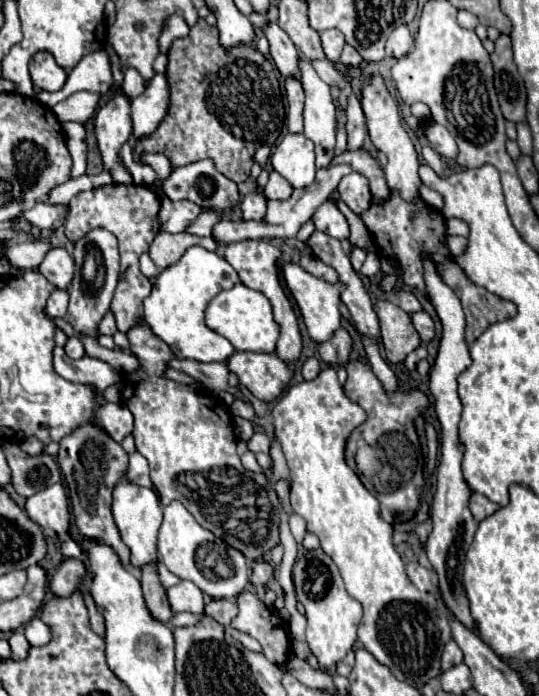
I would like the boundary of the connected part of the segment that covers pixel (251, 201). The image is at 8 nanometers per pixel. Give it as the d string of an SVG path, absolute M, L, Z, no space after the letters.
M262 192L256 194L248 194L242 200L242 212L244 212L244 220L260 220L266 214L266 198Z

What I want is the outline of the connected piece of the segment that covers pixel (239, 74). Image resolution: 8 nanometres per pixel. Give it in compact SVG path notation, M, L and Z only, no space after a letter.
M198 20L196 26L190 28L186 38L178 38L172 42L168 52L168 70L166 80L170 86L170 108L160 126L146 138L136 142L136 154L144 152L160 152L170 158L170 164L186 166L202 158L210 158L216 162L216 168L234 182L244 182L250 176L250 168L254 164L256 148L268 144L272 146L284 126L284 104L280 78L272 62L268 62L254 46L236 46L222 48L218 44L218 28L206 24L206 20Z

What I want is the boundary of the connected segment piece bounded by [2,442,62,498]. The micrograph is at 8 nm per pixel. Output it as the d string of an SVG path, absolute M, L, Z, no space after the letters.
M8 442L2 444L2 450L12 470L12 486L20 496L30 498L32 494L60 482L62 478L60 466L46 452L30 456L22 452L18 444L8 444Z

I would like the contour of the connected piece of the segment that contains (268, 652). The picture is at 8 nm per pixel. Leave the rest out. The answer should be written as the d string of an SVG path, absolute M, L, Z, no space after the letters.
M252 590L240 592L236 602L238 616L230 626L258 640L264 648L264 656L272 664L284 664L290 658L290 634L286 624L282 624L278 614L264 608Z

